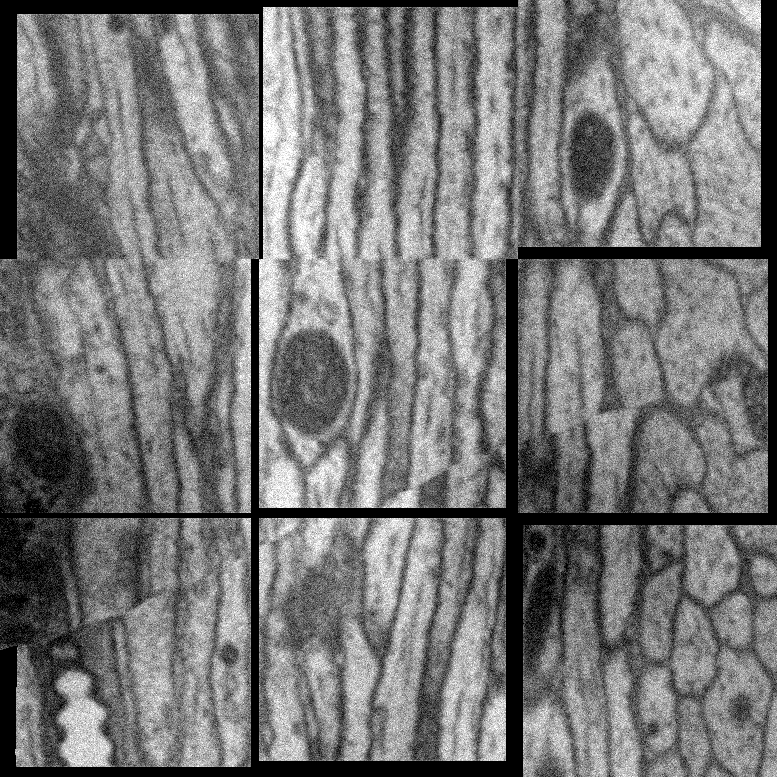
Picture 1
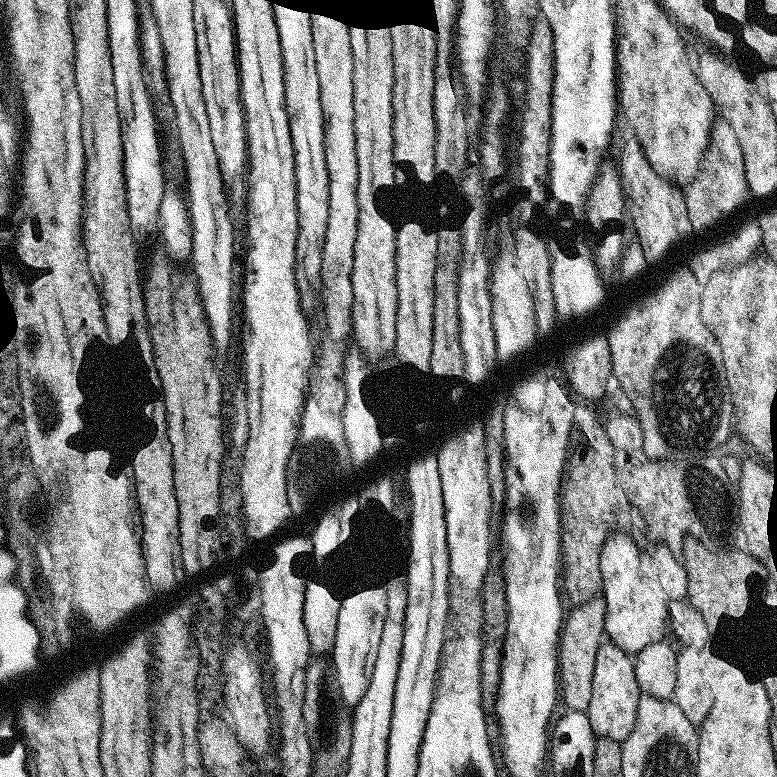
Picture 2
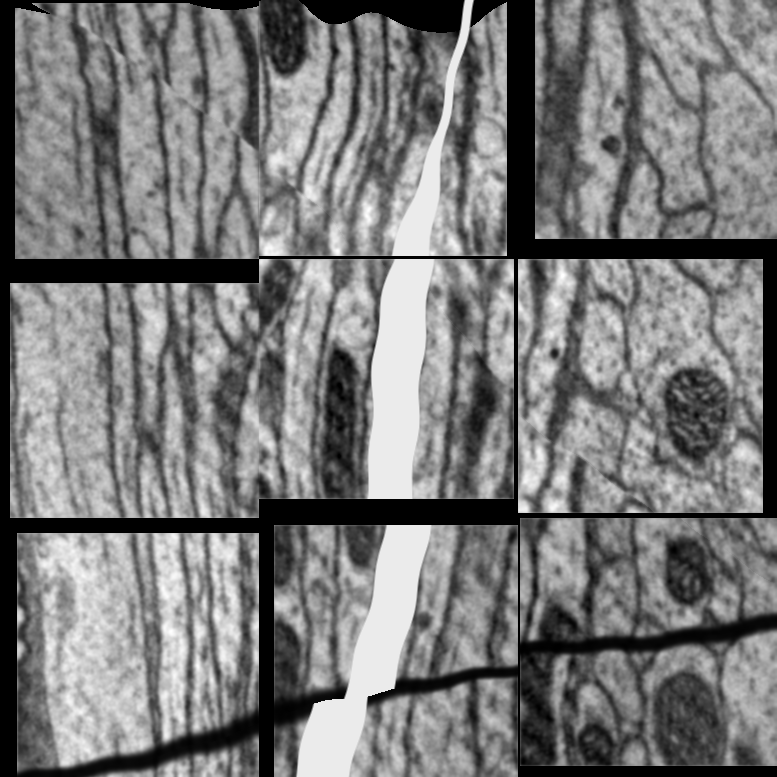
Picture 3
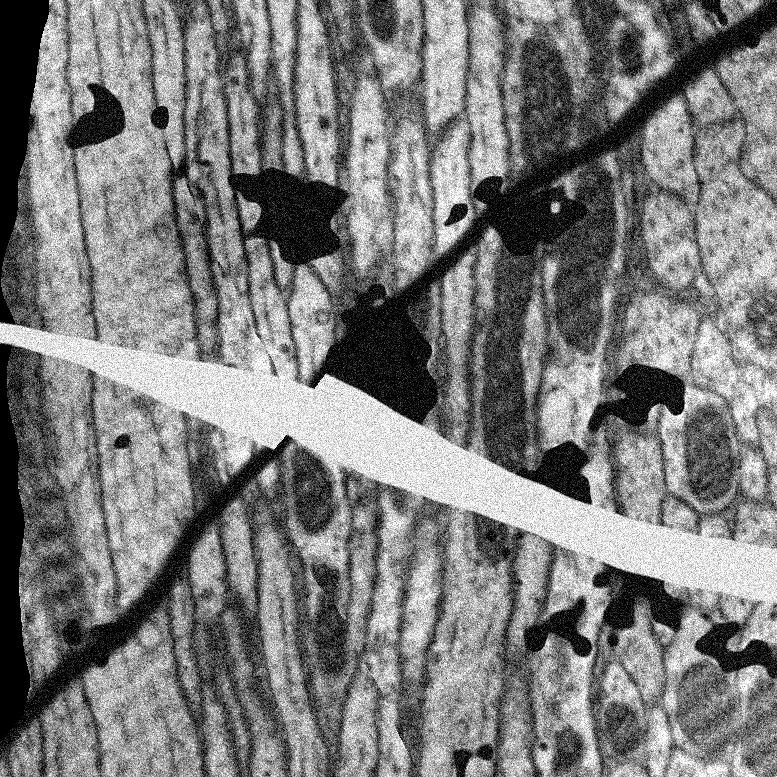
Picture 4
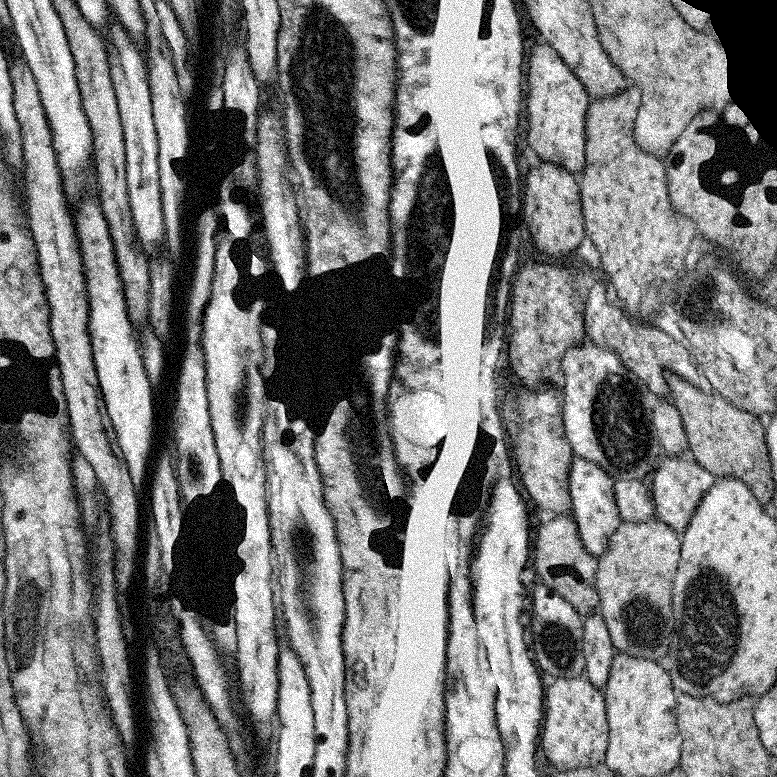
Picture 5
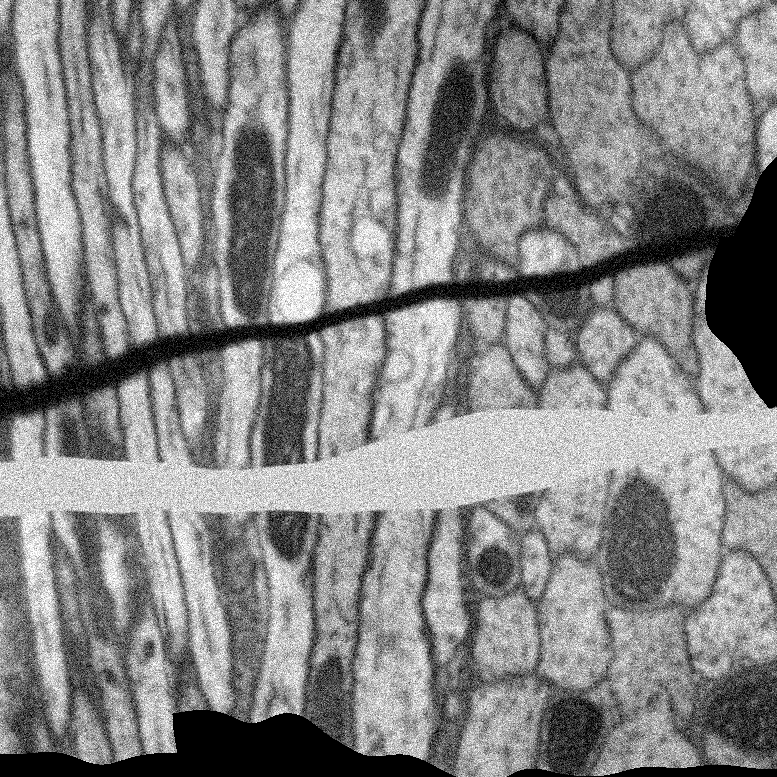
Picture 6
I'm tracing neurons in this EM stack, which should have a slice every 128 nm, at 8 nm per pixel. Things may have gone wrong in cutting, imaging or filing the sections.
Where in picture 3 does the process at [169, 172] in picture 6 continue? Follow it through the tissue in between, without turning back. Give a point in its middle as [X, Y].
[230, 291]

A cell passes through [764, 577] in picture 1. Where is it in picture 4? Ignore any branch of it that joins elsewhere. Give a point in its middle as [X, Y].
[752, 467]

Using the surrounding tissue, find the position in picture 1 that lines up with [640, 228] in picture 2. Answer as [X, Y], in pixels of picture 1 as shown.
[633, 159]

